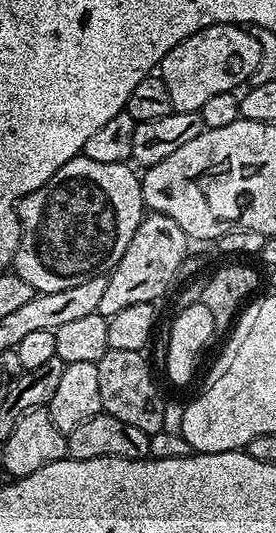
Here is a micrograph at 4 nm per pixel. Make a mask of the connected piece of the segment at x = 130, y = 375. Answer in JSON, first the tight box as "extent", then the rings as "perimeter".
{"extent":[96,349,166,435],"perimeter":[[[110,349],[96,364],[99,368],[99,400],[102,411],[150,435],[165,429],[163,412],[166,399],[161,398],[161,390],[149,371],[149,362],[145,356],[140,350]]]}

